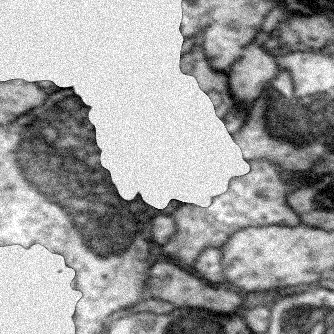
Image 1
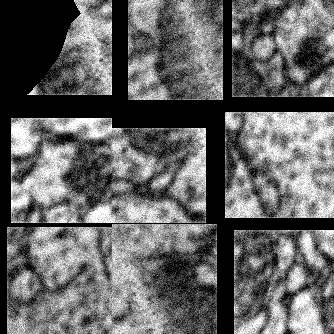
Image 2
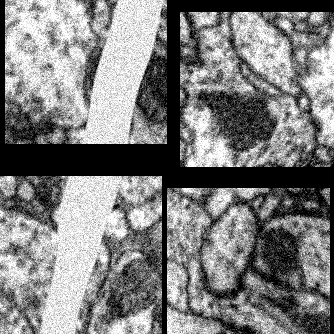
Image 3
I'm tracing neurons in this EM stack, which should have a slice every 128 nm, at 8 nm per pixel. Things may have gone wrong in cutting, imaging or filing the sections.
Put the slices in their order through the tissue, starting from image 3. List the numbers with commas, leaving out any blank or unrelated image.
3, 2, 1

